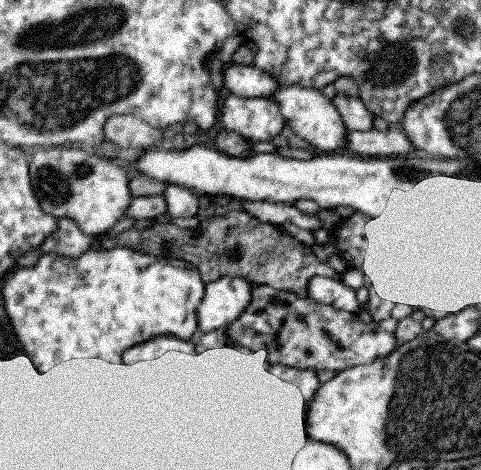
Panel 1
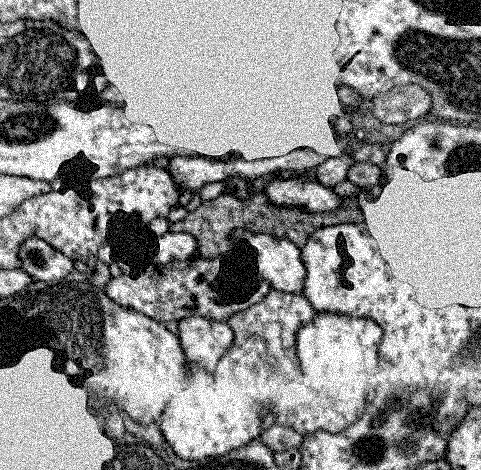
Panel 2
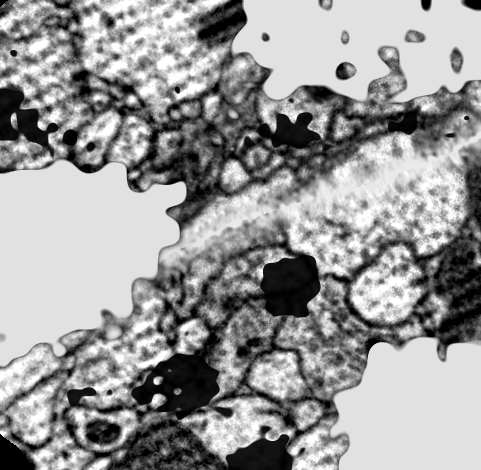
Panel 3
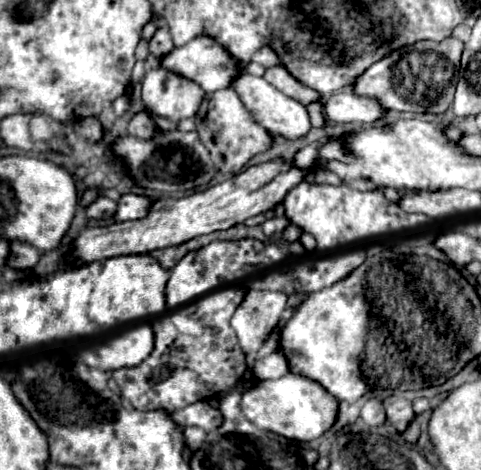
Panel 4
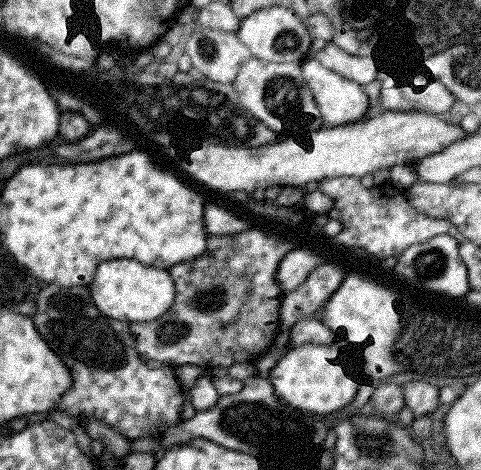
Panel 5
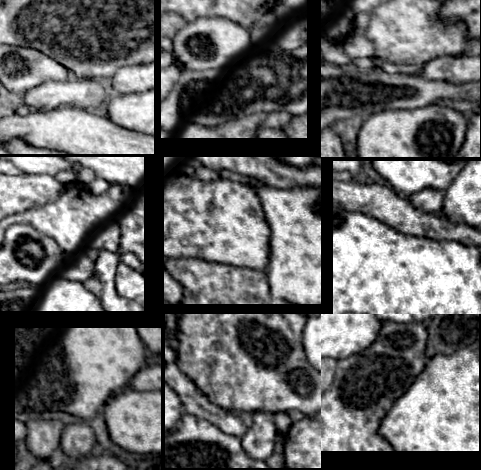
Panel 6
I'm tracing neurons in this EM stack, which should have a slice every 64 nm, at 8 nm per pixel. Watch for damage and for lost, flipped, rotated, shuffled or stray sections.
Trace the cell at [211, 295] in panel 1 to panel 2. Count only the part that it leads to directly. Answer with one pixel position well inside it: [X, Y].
[279, 261]

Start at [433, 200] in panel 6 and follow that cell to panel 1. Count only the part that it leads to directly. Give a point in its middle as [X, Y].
[67, 241]

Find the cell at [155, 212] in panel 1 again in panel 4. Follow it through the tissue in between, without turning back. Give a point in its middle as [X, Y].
[100, 210]

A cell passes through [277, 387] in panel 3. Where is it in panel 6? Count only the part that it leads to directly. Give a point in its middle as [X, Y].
[130, 284]

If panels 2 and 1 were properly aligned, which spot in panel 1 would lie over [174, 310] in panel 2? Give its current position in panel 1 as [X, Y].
[330, 356]

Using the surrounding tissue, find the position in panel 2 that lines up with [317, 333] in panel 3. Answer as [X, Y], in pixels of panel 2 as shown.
[258, 334]

